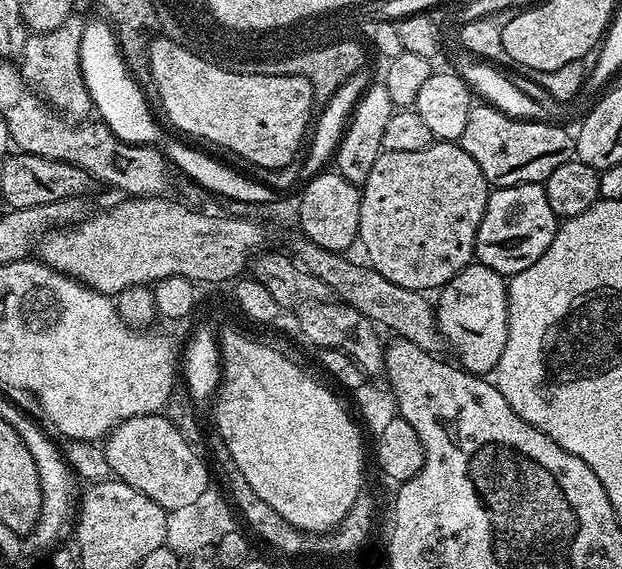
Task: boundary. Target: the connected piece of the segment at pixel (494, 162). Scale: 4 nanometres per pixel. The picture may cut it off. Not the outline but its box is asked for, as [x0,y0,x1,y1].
[460,105,575,188]

